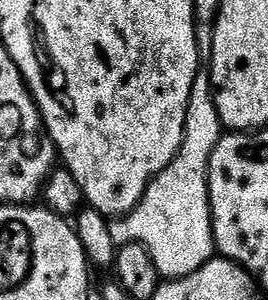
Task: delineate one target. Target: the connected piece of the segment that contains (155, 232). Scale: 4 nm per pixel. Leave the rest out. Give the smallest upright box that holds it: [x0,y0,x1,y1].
[110,70,224,278]

